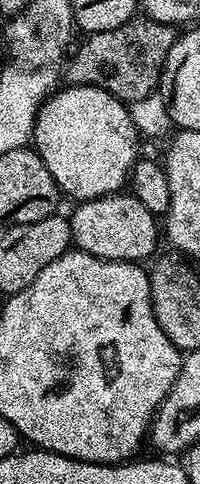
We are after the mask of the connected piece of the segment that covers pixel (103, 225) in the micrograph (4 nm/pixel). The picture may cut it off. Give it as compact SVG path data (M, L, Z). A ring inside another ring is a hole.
M120 192L117 194L107 194L103 198L92 198L78 203L79 206L72 214L69 214L71 224L71 240L84 254L91 254L95 258L104 258L107 262L134 262L138 263L139 258L147 258L155 250L159 238L161 242L161 230L155 227L156 215L141 204L135 195L130 192Z

